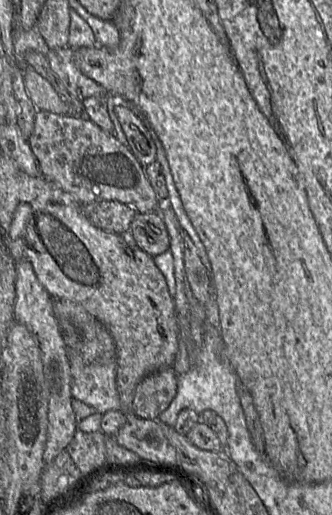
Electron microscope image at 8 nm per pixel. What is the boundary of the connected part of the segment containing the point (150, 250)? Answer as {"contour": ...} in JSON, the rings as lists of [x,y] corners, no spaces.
{"contour":[[[156,211],[136,213],[128,233],[134,244],[149,254],[158,256],[170,248],[170,238],[166,225]]]}

